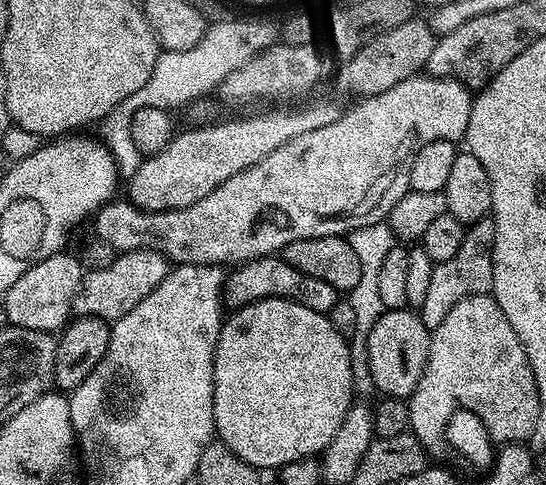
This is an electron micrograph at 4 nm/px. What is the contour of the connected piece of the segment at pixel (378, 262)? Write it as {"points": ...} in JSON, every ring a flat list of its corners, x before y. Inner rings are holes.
{"points":[[381,221,371,226,360,227,359,230,349,233,347,239,352,250,358,255,361,268,358,285,347,294,347,298,355,310,355,334,349,340,353,390,358,397,369,398,365,396,374,395,375,389,367,362,367,334,371,330,371,326,375,326,375,322,379,322,381,313,386,311,383,301,379,298,379,273,388,251,395,247,395,237,388,223]]}

